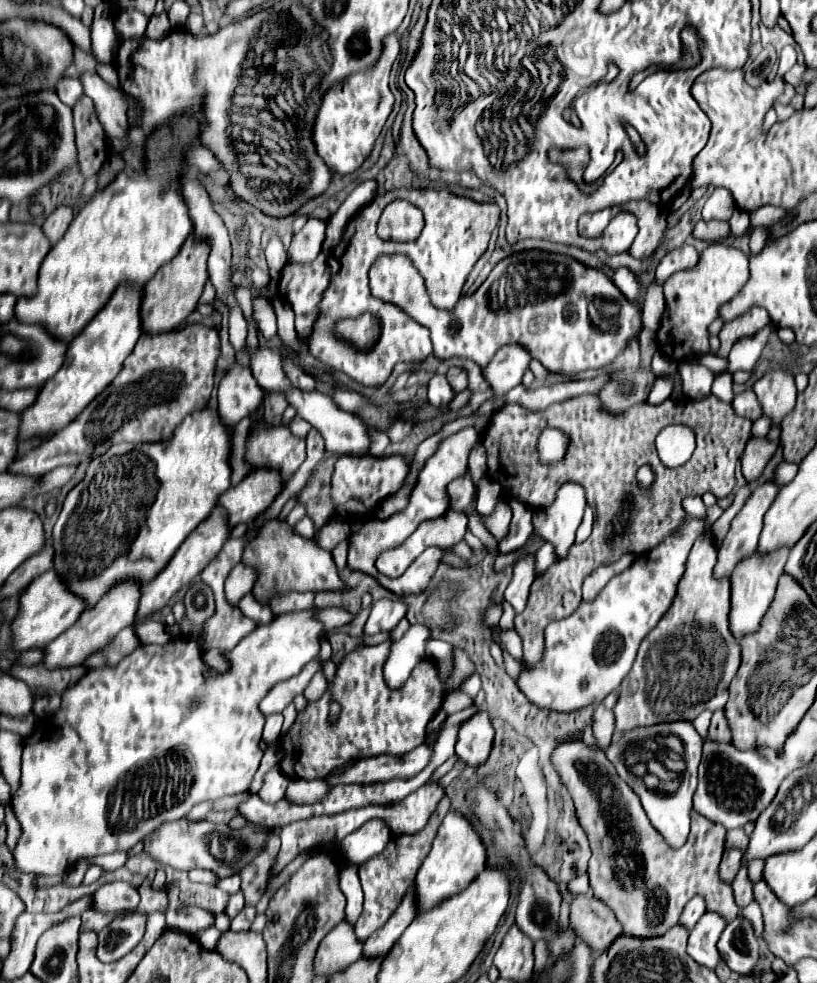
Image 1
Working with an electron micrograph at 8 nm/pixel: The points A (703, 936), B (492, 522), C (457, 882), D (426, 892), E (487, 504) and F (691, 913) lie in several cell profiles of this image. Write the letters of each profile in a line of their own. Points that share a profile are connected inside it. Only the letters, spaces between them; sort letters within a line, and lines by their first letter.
A
B
C D
E
F

